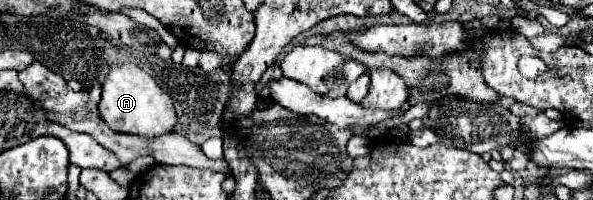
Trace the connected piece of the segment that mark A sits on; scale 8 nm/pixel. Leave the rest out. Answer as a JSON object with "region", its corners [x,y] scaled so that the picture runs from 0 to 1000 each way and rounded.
{"region":[[[218,310],[187,330],[187,360],[174,420],[167,560],[170,560],[170,590],[184,620],[184,640],[191,640],[194,660],[234,670],[248,690],[265,690],[282,660],[292,660],[298,620],[298,570],[285,470],[272,450],[248,360],[241,360],[234,330]]]}

